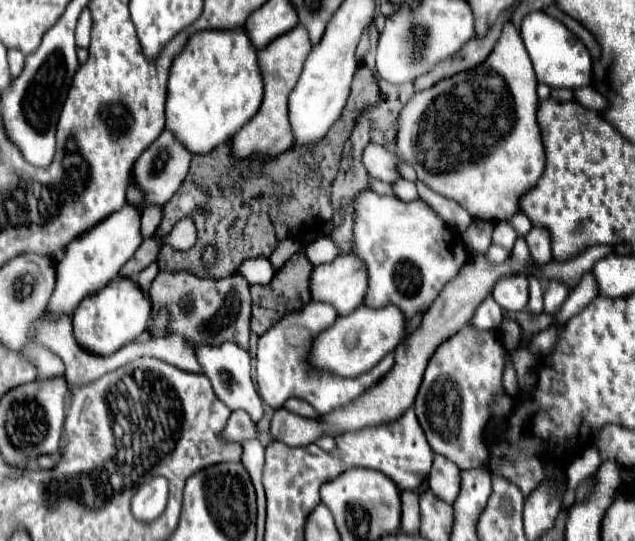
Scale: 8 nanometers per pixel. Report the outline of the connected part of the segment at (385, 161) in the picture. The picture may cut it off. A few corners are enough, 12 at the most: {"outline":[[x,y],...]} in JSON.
{"outline":[[369,145],[363,163],[371,177],[395,185],[397,159],[381,145]]}

